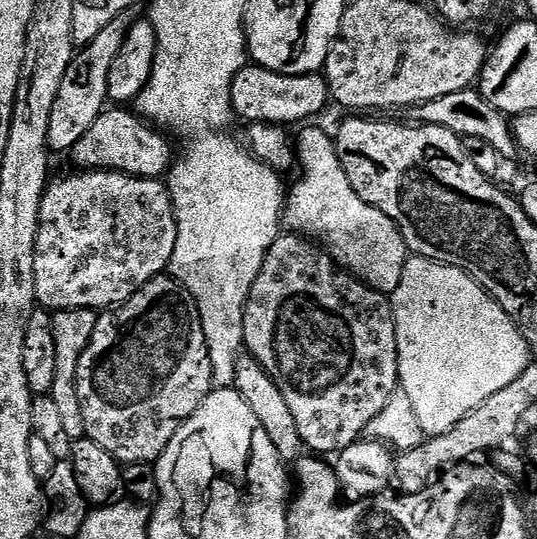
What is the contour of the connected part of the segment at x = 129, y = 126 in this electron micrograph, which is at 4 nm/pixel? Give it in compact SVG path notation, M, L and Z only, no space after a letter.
M114 110L118 111L103 111L100 117L96 117L96 121L92 121L92 129L88 129L88 133L84 133L80 141L76 141L72 152L75 168L88 171L122 171L126 175L145 179L162 179L176 158L176 151L170 148L169 141L165 139L167 136L133 110Z

